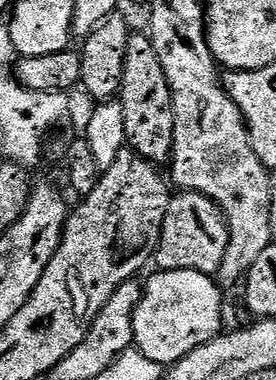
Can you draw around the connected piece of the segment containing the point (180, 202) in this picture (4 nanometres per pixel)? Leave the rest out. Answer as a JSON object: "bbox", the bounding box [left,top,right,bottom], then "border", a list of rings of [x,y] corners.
{"bbox":[155,191,229,277],"border":[[[181,191],[169,200],[155,263],[163,271],[198,271],[213,277],[221,270],[228,244],[229,226],[220,205],[194,191]]]}

